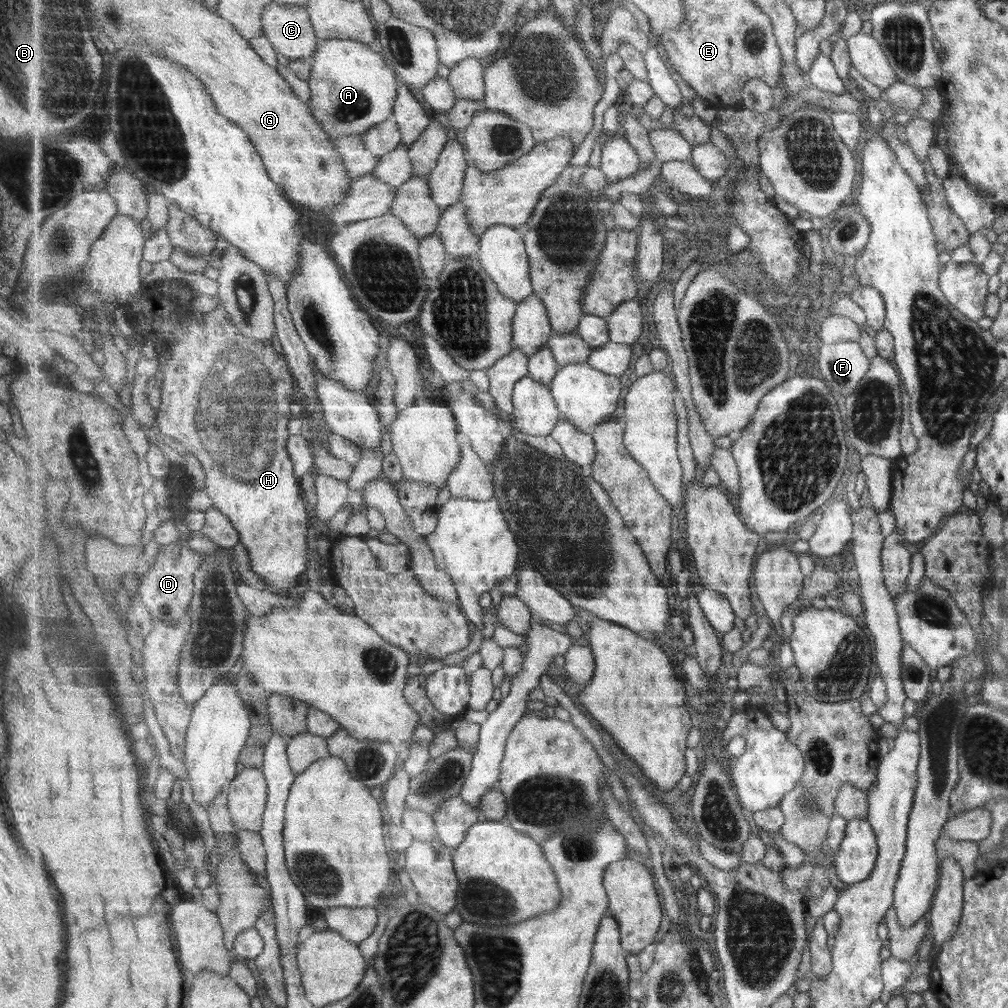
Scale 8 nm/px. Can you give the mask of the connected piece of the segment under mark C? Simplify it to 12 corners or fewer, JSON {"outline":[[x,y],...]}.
{"outline":[[271,3],[264,36],[287,59],[311,60],[317,34],[306,7]]}

